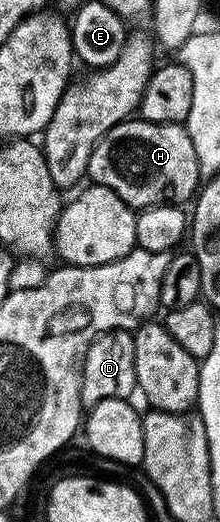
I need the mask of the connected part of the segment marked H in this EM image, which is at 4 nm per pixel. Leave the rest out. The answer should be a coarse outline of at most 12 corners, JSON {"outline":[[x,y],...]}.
{"outline":[[120,122],[88,177],[137,212],[185,204],[203,175],[175,122]]}

